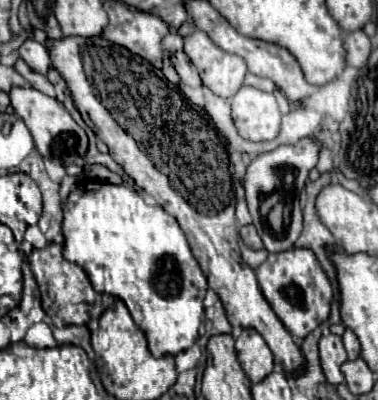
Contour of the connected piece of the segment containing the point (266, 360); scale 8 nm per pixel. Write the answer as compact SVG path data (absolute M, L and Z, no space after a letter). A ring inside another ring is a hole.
M242 329L236 337L236 353L244 373L252 383L262 381L274 369L274 357L264 337L254 329Z

